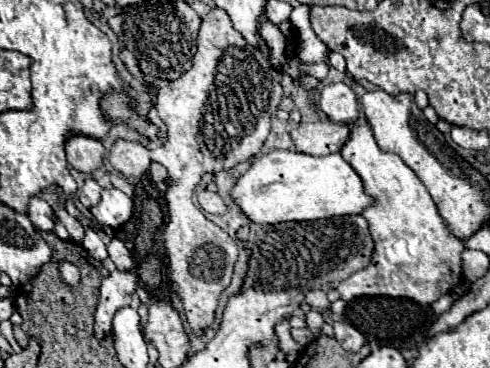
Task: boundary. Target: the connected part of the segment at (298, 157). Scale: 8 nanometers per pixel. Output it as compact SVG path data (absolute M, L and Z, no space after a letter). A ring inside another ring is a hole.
M283 149L257 157L247 173L237 179L231 189L231 199L245 213L245 217L257 225L355 215L373 203L363 189L361 177L339 153L313 157Z

